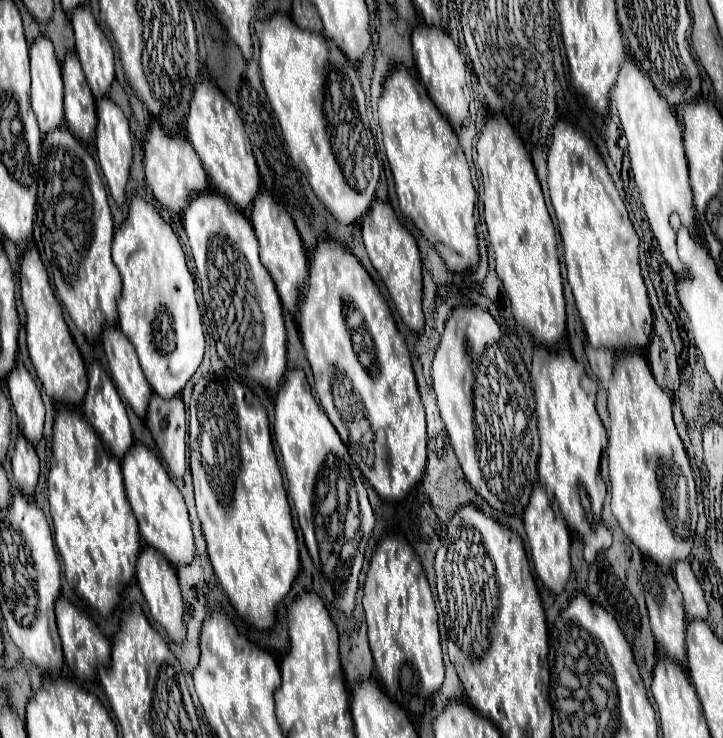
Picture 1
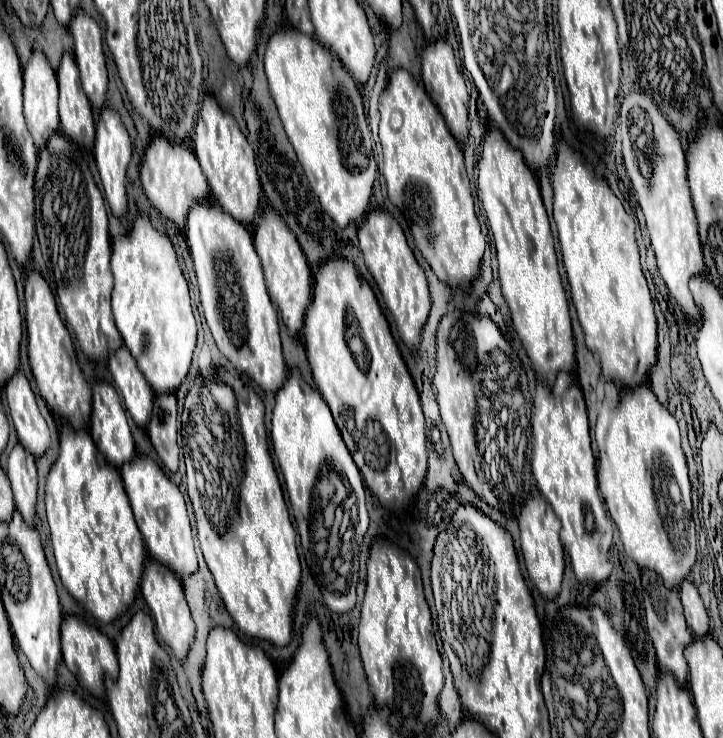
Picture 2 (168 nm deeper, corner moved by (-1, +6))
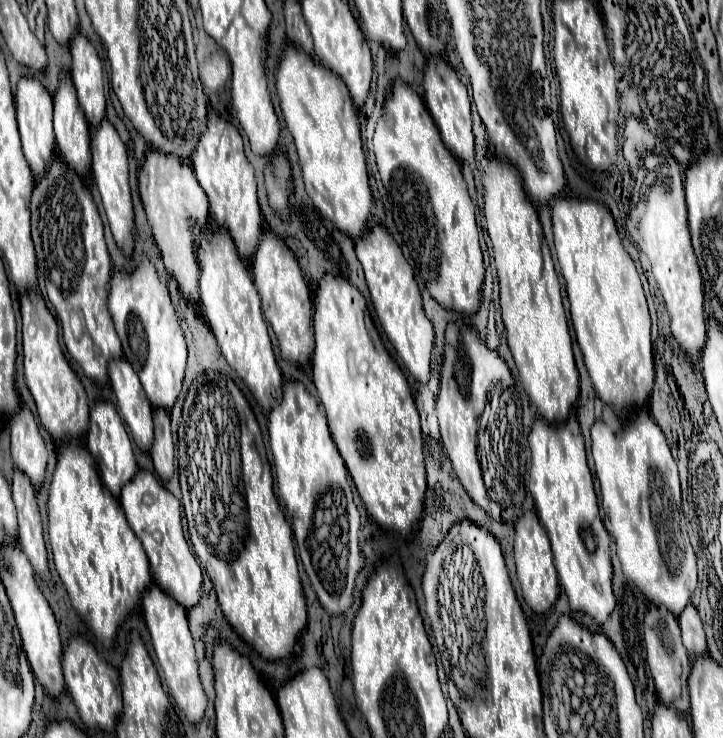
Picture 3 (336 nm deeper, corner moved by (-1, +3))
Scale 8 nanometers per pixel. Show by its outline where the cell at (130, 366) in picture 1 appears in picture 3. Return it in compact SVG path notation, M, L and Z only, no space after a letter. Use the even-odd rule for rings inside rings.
M124 358L110 360L110 384L118 398L118 412L140 450L148 452L154 440L152 432L152 406L142 392L138 376Z

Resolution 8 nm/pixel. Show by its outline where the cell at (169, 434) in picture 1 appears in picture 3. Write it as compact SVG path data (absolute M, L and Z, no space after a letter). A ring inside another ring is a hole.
M164 408L154 410L154 444L150 450L154 468L162 480L170 480L174 474L174 438L170 430L170 414Z

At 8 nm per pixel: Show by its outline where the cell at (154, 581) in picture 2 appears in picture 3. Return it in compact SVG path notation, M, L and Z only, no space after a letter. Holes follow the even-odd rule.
M156 582L148 586L148 590L142 596L142 608L144 608L144 620L160 662L160 672L164 682L170 688L170 696L176 700L176 706L188 716L190 722L200 722L206 708L206 696L198 678L198 664L194 656L194 642L188 628L186 608L182 608L170 594L166 594Z

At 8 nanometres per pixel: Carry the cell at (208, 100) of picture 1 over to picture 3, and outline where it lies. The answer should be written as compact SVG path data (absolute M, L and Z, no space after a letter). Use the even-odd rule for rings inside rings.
M216 110L208 112L206 130L202 132L196 152L192 154L192 168L208 196L210 216L218 226L230 230L240 256L250 258L258 246L258 238L262 232L262 212L256 198L256 178L254 170L244 154L244 140L232 124L220 118Z

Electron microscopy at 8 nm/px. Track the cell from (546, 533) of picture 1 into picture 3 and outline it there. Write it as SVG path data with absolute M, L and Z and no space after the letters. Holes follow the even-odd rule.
M526 512L518 522L516 522L516 536L514 536L514 558L516 558L516 572L518 572L518 580L522 584L522 592L524 592L524 600L526 604L542 614L548 612L556 600L558 600L558 592L560 592L560 584L558 584L558 574L552 562L552 552L550 552L550 540L546 536L546 530L542 528L536 512Z

